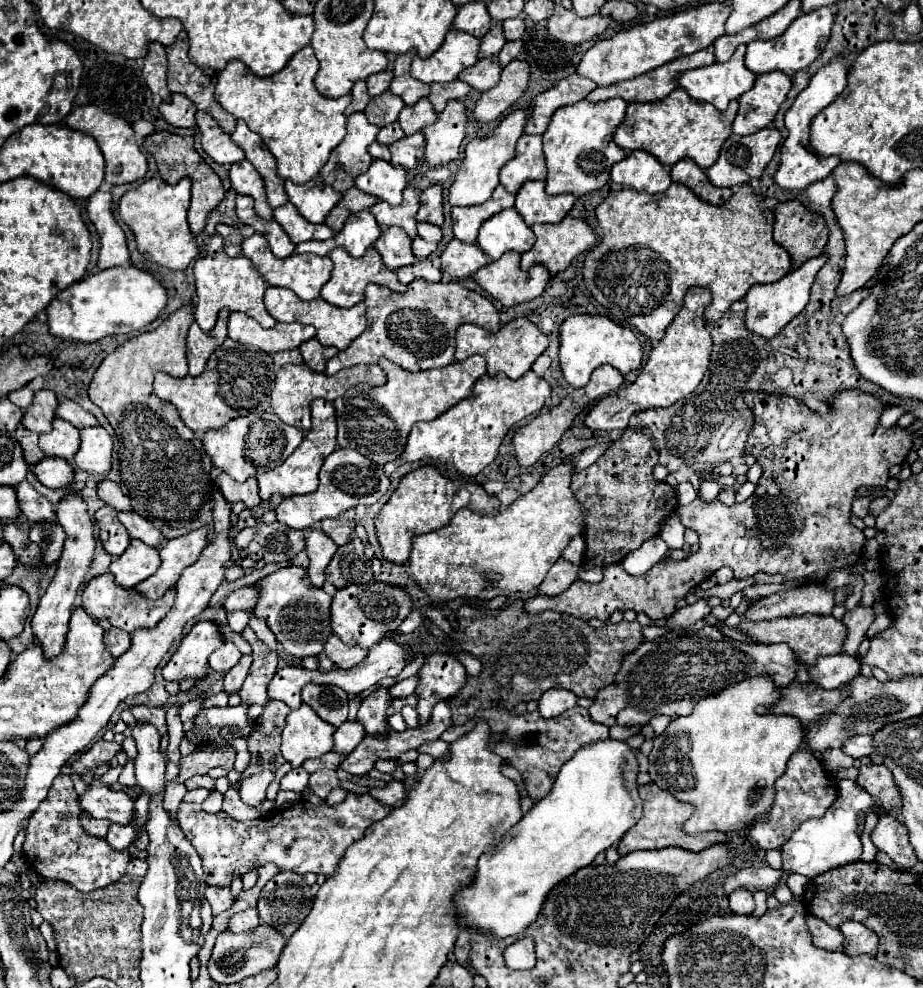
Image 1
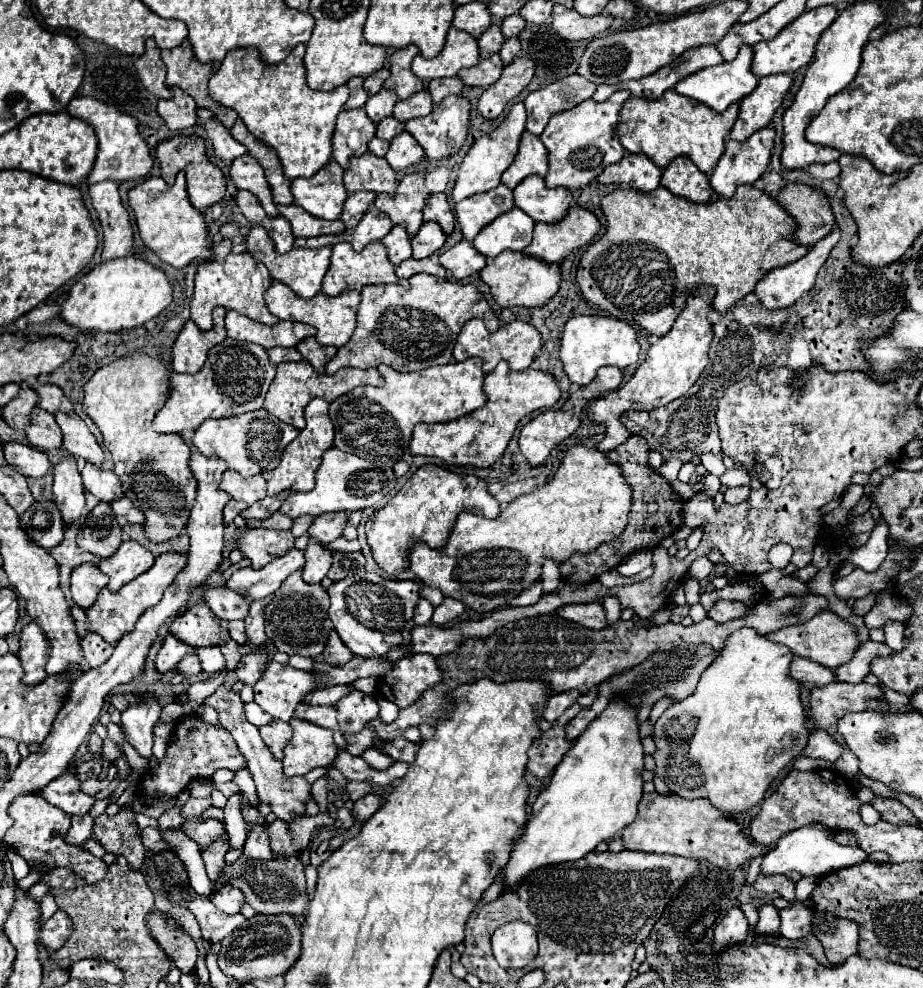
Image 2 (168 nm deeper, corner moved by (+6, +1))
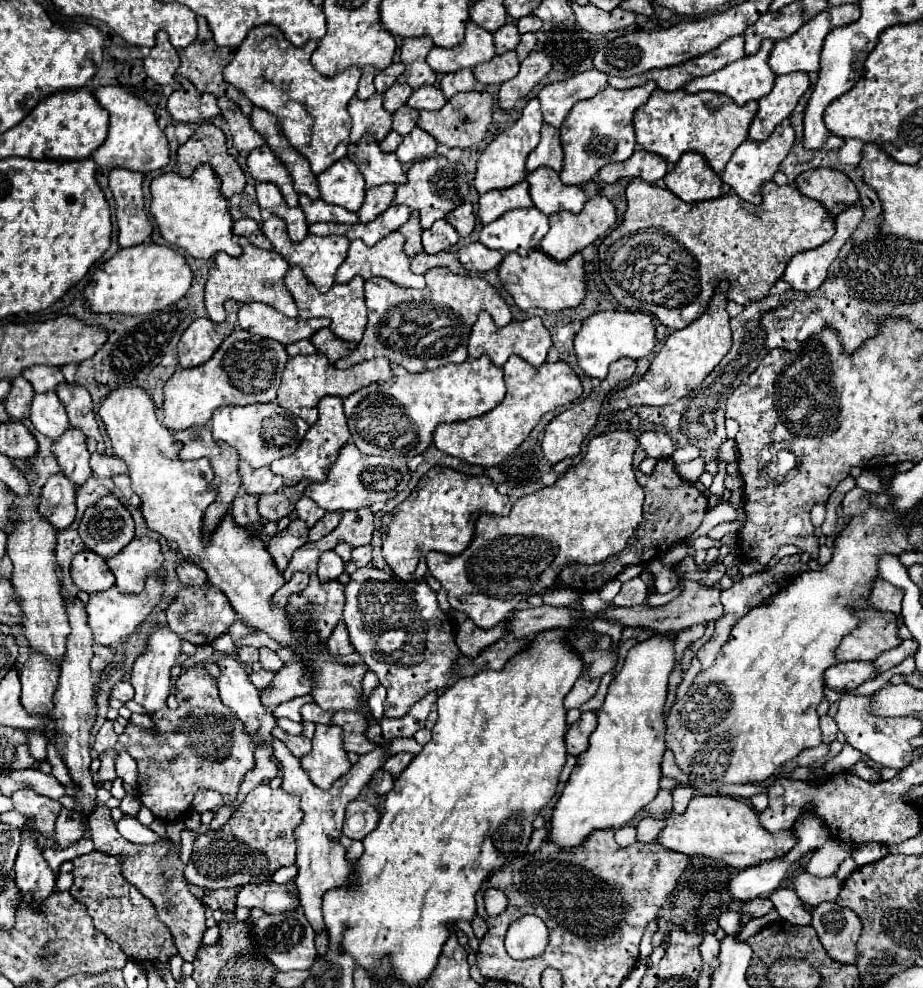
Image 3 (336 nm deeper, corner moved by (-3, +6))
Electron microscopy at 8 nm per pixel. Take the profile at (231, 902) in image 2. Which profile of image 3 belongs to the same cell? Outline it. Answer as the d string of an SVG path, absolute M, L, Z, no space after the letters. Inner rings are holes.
M246 884L238 894L236 906L260 908L266 914L278 914L286 910L296 910L300 898L296 890L288 890L286 884Z

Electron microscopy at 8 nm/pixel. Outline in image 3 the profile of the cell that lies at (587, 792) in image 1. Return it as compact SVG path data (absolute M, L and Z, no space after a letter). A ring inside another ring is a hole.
M666 632L630 648L622 670L610 682L606 700L598 710L598 726L590 734L590 746L578 756L578 764L554 808L550 842L578 846L598 828L622 828L656 798L662 776L660 762L666 750L664 704L668 696L668 676L676 664L674 640L674 632Z

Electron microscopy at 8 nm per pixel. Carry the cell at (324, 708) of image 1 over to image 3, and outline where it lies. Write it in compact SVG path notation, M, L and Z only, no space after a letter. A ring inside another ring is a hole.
M304 704L302 706L302 720L304 722L314 722L314 724L330 724L332 714L324 712L318 704Z

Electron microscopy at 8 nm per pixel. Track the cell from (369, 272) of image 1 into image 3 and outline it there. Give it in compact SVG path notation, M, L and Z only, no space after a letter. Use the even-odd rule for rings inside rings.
M400 232L388 234L386 238L382 238L374 246L366 246L362 240L352 240L348 256L346 256L344 264L336 272L336 282L344 284L344 282L350 282L354 276L362 276L364 280L368 280L372 276L384 276L384 278L400 284L400 286L406 286L406 288L422 288L422 286L426 286L424 276L418 276L418 274L414 274L410 270L410 258L404 254L404 242L406 242L406 238Z

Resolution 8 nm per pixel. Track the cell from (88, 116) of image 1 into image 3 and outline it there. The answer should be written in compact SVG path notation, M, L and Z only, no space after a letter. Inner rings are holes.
M122 86L98 88L94 96L110 112L110 130L107 138L98 150L92 152L92 158L100 168L128 168L146 174L152 170L160 170L170 162L166 134L158 128L154 110L142 98L132 96Z

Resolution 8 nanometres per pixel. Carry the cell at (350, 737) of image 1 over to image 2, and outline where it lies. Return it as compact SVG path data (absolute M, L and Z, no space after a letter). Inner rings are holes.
M351 691L347 697L343 697L337 705L337 717L339 717L339 729L343 735L355 735L365 729L365 723L369 719L379 717L379 703L375 697Z

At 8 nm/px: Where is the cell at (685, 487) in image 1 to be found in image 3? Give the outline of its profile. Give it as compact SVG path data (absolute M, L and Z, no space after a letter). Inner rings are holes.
M696 458L696 460L692 460L692 462L684 462L684 464L676 466L678 474L680 474L682 478L686 478L688 482L696 482L696 480L702 476L702 472L704 472L702 468L704 468L704 460L702 460L702 458Z

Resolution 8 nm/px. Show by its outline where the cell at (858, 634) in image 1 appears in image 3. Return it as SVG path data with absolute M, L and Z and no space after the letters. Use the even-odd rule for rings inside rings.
M876 580L874 590L872 590L872 596L870 596L870 604L872 604L876 610L900 614L902 596L904 596L904 592L902 592L900 588L892 586L892 584L886 582L886 580Z

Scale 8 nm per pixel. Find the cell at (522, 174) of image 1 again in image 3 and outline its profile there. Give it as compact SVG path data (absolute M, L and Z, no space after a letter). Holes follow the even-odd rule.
M550 124L542 126L542 140L536 146L536 150L530 152L528 162L526 162L528 172L532 172L532 170L536 170L540 166L548 166L548 168L552 168L556 172L562 170L564 152L562 152L562 146L558 144L558 138L560 138L558 128L550 126Z

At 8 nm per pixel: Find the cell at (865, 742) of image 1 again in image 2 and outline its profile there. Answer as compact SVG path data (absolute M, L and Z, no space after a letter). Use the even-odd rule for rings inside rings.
M815 729L809 735L809 743L803 749L803 755L815 757L815 759L829 759L837 761L843 755L845 747L841 745L841 739L833 733L827 733L825 729Z

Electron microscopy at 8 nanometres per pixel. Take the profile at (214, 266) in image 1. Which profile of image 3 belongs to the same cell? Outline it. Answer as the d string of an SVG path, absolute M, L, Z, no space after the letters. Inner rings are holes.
M252 244L244 246L242 256L232 258L224 252L218 252L214 256L214 264L208 274L206 282L206 310L208 318L212 322L224 322L224 302L226 300L236 300L238 304L248 304L248 302L264 302L284 316L298 316L298 308L294 298L290 296L288 288L284 286L284 276L288 272L290 264L274 250L262 250Z

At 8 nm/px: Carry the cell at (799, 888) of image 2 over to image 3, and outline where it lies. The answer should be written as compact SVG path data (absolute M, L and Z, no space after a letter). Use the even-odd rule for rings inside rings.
M828 840L826 846L818 848L812 854L812 858L806 866L806 872L810 872L812 876L832 876L832 874L836 874L840 864L846 858L850 858L850 852L852 852L852 846L838 842L838 840Z

